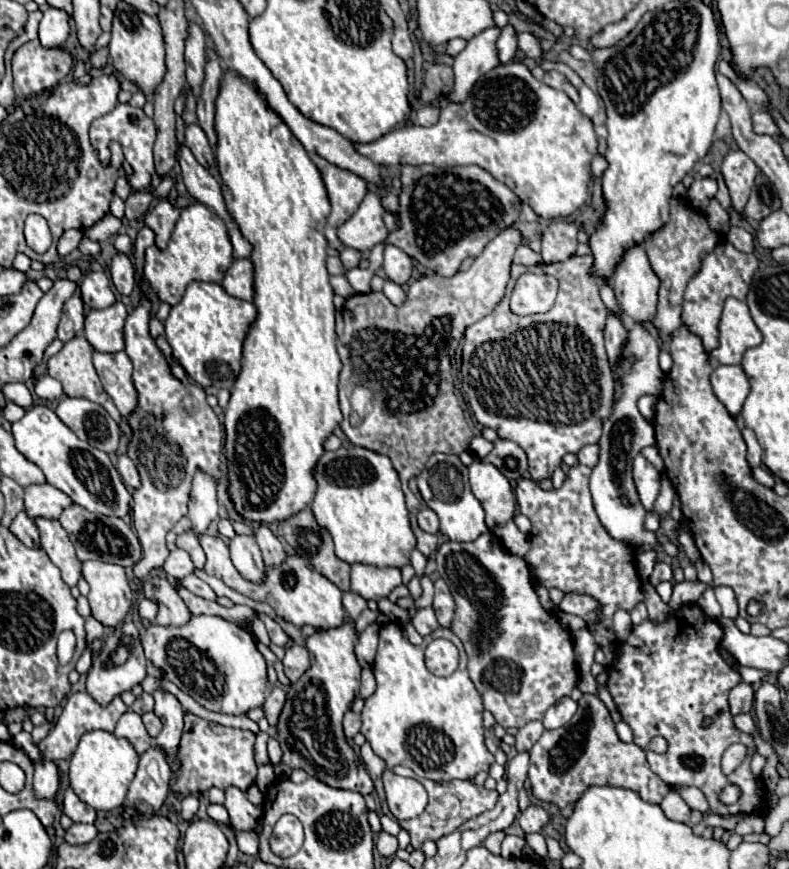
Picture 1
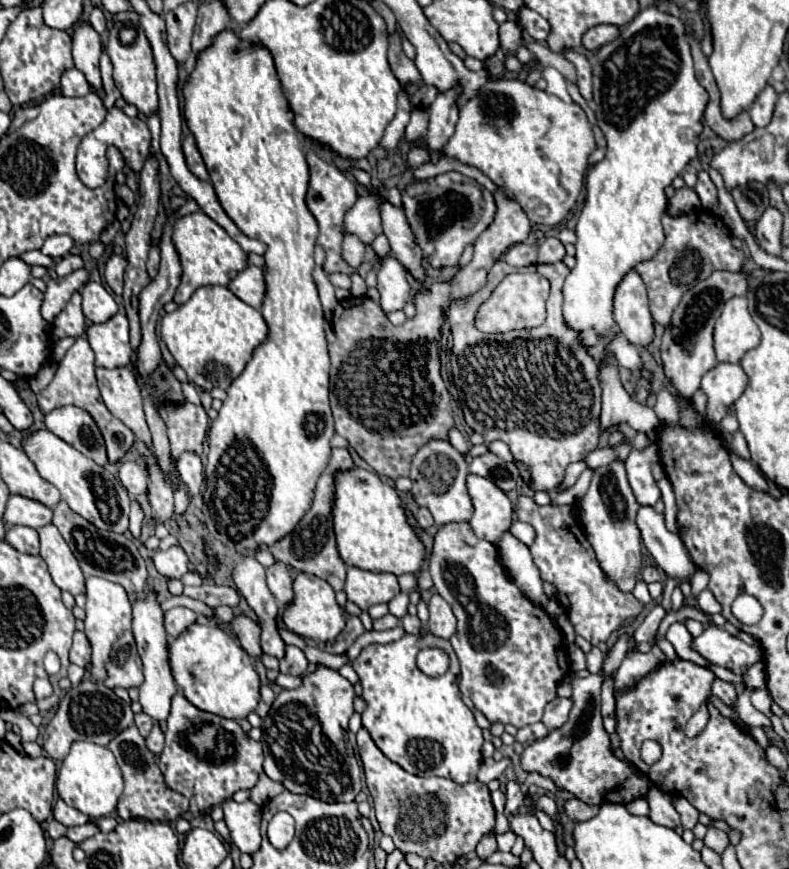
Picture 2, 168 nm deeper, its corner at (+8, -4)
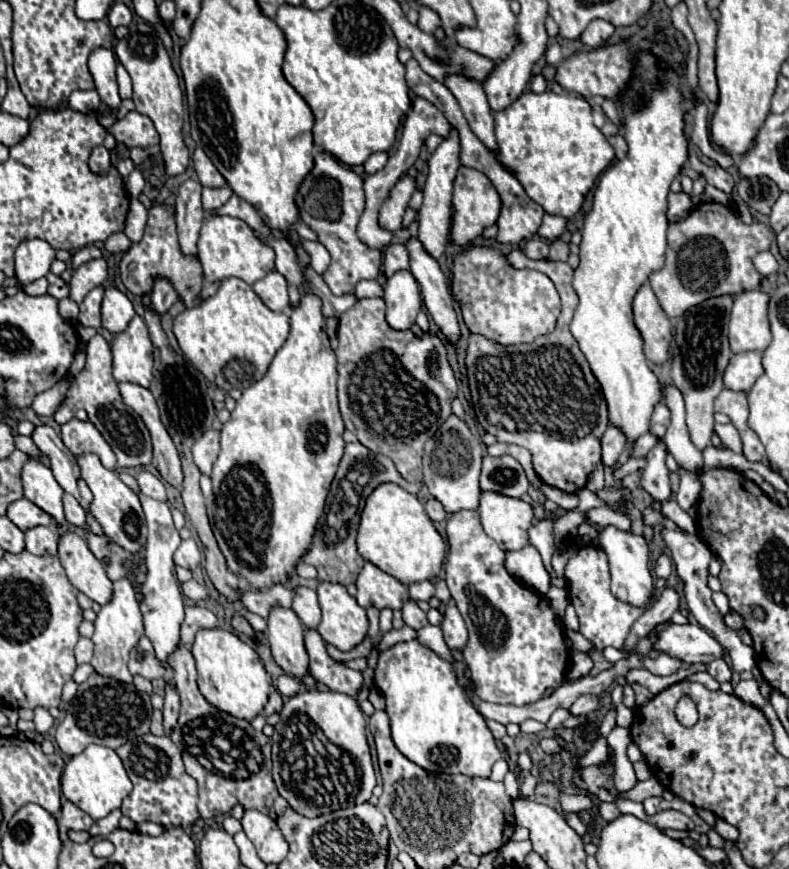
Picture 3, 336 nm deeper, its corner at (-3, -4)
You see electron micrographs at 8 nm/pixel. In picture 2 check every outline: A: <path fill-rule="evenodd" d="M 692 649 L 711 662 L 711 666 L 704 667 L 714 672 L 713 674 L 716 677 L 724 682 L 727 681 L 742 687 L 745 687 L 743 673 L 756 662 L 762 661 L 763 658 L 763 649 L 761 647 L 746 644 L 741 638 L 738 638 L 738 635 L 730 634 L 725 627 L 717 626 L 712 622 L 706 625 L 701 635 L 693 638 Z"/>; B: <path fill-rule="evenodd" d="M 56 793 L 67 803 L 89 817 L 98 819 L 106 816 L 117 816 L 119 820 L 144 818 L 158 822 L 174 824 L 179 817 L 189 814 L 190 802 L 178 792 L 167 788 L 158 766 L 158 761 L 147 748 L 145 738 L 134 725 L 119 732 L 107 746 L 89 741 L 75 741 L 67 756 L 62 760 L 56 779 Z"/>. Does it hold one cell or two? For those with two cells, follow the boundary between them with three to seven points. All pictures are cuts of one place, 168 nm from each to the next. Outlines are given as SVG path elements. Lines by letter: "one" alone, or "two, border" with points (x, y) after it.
A: two, border (712, 664), (722, 665), (741, 675)
B: two, border (106, 746), (116, 760), (123, 781), (122, 791), (116, 801), (115, 815)

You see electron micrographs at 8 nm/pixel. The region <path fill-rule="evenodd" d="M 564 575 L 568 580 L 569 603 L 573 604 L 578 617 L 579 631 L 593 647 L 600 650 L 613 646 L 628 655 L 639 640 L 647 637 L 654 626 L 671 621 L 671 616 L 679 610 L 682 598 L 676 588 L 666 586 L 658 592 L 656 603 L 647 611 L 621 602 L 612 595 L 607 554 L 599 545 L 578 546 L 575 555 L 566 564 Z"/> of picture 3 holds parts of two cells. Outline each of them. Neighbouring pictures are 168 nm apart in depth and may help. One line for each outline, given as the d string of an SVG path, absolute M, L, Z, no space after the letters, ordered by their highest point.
M599 545L578 546L575 555L566 564L564 575L568 580L569 603L574 606L579 631L582 635L597 649L602 650L607 646L613 646L623 652L632 625L645 611L643 608L636 608L626 602L621 602L612 595L611 575L606 552Z
M666 586L661 592L658 592L656 603L643 612L642 616L632 625L625 648L623 648L624 654L628 655L639 640L647 637L654 626L662 622L671 621L671 616L674 615L676 610L679 610L681 598L682 596L678 594L676 588L670 586Z

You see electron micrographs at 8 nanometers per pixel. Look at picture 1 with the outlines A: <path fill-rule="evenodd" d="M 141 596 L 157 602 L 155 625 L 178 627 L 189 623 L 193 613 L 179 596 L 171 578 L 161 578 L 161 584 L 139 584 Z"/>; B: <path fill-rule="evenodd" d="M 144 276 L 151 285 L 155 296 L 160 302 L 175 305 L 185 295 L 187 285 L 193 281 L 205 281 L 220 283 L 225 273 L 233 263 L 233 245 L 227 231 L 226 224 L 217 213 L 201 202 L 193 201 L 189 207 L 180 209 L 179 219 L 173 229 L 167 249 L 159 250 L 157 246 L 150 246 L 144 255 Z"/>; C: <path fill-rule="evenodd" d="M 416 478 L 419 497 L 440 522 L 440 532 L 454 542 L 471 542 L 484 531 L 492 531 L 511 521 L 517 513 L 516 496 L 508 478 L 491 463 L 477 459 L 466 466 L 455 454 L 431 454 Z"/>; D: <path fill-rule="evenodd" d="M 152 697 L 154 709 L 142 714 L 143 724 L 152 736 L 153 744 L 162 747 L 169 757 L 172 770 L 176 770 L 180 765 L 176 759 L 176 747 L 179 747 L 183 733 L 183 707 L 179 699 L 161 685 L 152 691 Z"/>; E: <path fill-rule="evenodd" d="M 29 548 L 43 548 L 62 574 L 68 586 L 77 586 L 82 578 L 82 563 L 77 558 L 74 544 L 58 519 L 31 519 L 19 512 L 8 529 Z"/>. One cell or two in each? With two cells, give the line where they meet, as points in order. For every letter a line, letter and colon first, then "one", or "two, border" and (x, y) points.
A: one
B: one
C: two, border (468, 467), (467, 477), (470, 490), (482, 506), (484, 524), (488, 530)
D: two, border (153, 711), (161, 722), (161, 729), (154, 739)
E: two, border (34, 519), (39, 532), (40, 546)

